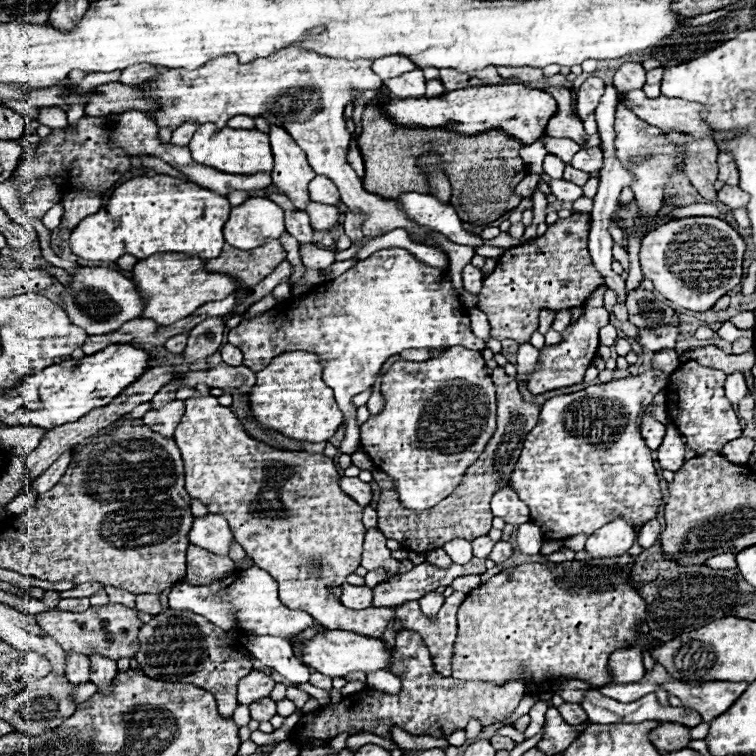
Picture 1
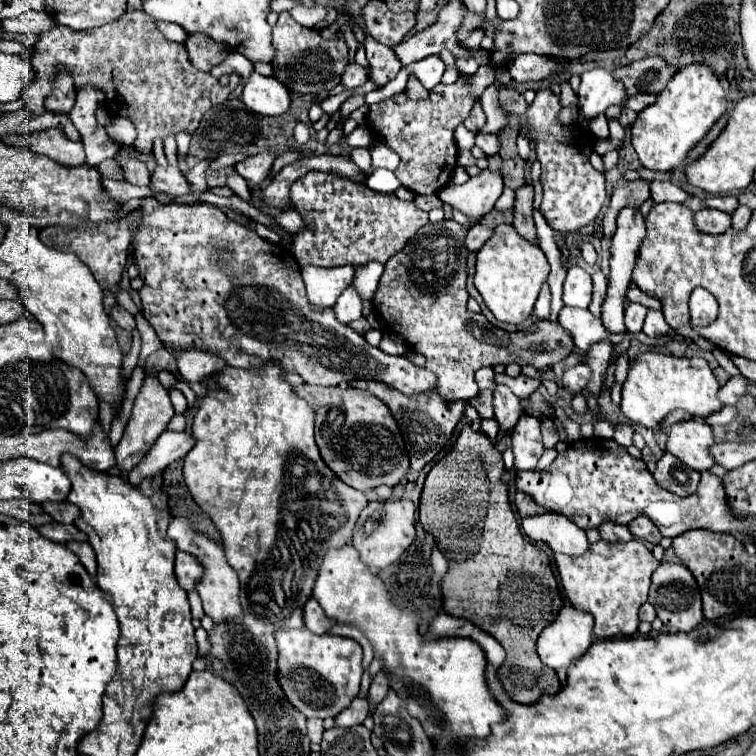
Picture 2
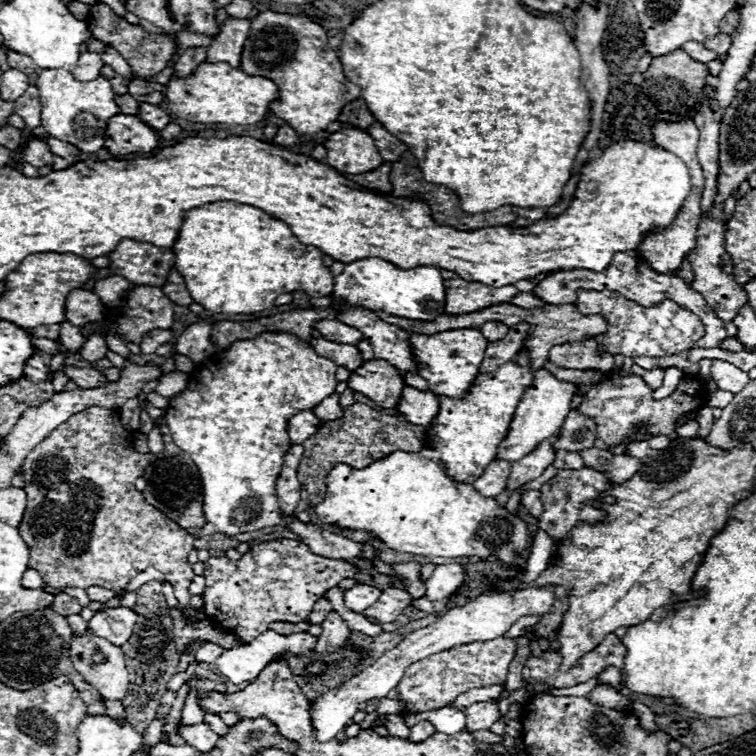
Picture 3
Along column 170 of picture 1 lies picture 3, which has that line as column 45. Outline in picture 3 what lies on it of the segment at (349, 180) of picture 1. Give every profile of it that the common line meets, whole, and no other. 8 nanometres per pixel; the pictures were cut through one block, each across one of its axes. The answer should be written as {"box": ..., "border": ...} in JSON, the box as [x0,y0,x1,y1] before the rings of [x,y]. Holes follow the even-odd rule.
{"box":[36,70,120,152],"border":[[[42,70],[38,74],[36,88],[40,92],[42,104],[42,126],[48,134],[74,144],[82,152],[96,152],[104,146],[106,120],[120,112],[114,102],[112,86],[104,76],[98,76],[90,82],[78,82],[68,70]]]}

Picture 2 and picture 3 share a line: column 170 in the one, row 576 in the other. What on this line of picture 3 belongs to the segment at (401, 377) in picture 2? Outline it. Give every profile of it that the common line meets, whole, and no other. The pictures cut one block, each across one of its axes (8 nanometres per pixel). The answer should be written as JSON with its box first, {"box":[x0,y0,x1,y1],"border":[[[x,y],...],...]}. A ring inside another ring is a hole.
{"box":[202,538,358,646],"border":[[[280,538],[280,540],[260,542],[260,544],[254,544],[240,560],[208,558],[204,562],[206,588],[202,592],[202,600],[204,600],[202,608],[208,622],[214,628],[234,634],[240,640],[240,646],[244,646],[244,644],[250,644],[258,634],[268,630],[272,622],[290,622],[290,624],[304,622],[306,616],[312,612],[312,606],[324,596],[324,592],[338,586],[338,582],[344,578],[354,578],[356,572],[358,568],[348,560],[330,560],[330,558],[312,554],[306,548],[306,544],[300,540]]]}

